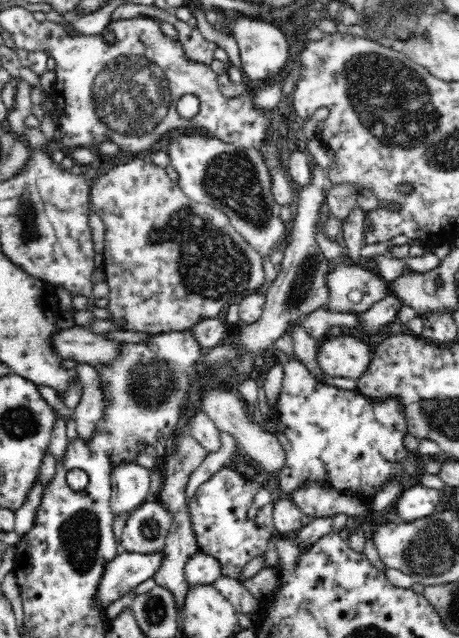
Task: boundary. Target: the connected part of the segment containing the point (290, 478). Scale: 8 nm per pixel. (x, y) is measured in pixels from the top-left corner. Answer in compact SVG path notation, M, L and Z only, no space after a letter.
M289 358L283 365L283 383L277 399L275 423L279 444L285 450L284 466L278 473L279 487L285 493L301 487L303 481L329 483L329 487L352 493L359 500L372 501L379 489L402 475L405 489L416 483L421 476L421 459L403 445L408 434L407 419L400 397L372 399L359 391L344 391L318 381L299 359Z

